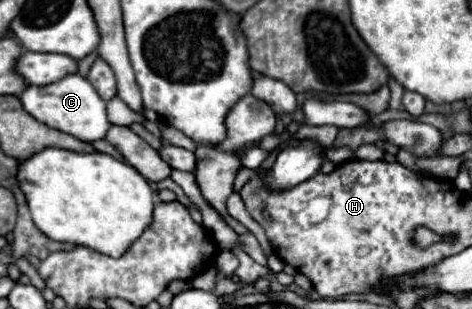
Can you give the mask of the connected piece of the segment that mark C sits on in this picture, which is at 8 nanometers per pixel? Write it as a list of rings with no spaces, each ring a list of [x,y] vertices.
[[[67,74],[65,78],[47,86],[27,86],[23,94],[19,96],[19,100],[23,108],[39,122],[55,130],[61,130],[65,134],[71,134],[83,142],[95,142],[95,140],[105,138],[107,130],[111,128],[105,114],[105,102],[89,84],[89,80],[79,74]]]

